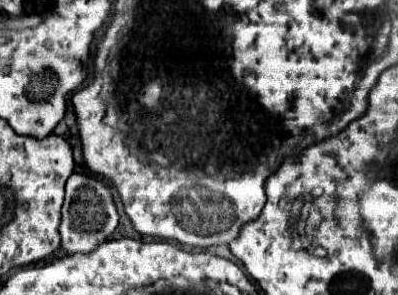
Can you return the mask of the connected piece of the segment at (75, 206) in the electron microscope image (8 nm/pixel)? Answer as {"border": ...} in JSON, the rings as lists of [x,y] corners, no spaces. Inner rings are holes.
{"border":[[[74,172],[66,182],[66,200],[62,206],[62,224],[60,224],[62,248],[68,254],[90,252],[98,244],[108,240],[116,226],[118,226],[118,212],[112,200],[110,184],[100,176]]]}

